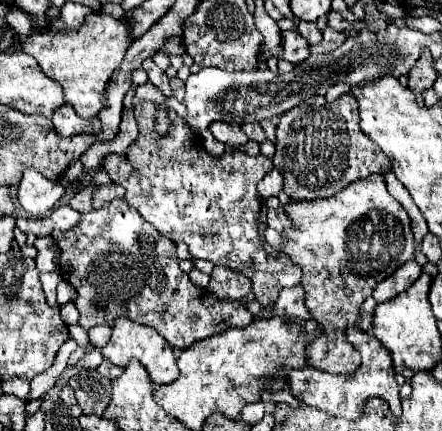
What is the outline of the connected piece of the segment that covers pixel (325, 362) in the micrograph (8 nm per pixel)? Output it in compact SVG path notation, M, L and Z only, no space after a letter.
M372 174L364 180L350 182L344 190L330 198L320 200L302 200L290 202L284 206L286 214L294 220L296 228L286 234L288 244L284 246L284 254L294 258L294 262L302 268L302 286L306 288L306 308L310 310L312 318L324 328L324 336L316 338L308 346L308 360L312 366L322 368L334 374L350 374L360 366L360 354L352 344L346 340L346 328L354 326L360 318L362 302L372 294L374 286L392 276L398 266L408 260L414 260L418 244L414 240L414 232L410 226L408 212L400 202L396 202L388 190L386 182L380 174Z

